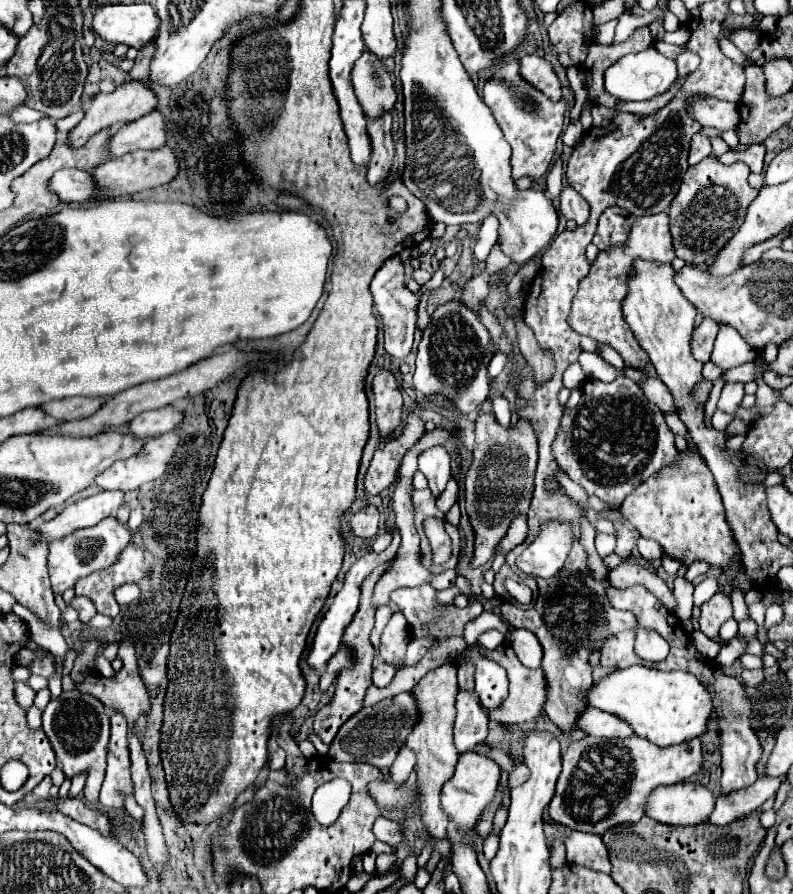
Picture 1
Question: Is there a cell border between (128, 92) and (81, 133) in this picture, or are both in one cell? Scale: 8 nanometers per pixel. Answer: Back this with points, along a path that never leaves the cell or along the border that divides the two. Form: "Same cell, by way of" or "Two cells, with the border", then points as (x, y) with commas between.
Same cell, by way of (106, 116)

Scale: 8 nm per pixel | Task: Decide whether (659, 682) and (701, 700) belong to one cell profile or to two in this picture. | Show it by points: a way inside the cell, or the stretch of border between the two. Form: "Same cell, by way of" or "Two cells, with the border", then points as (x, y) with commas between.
Same cell, by way of (699, 702)

